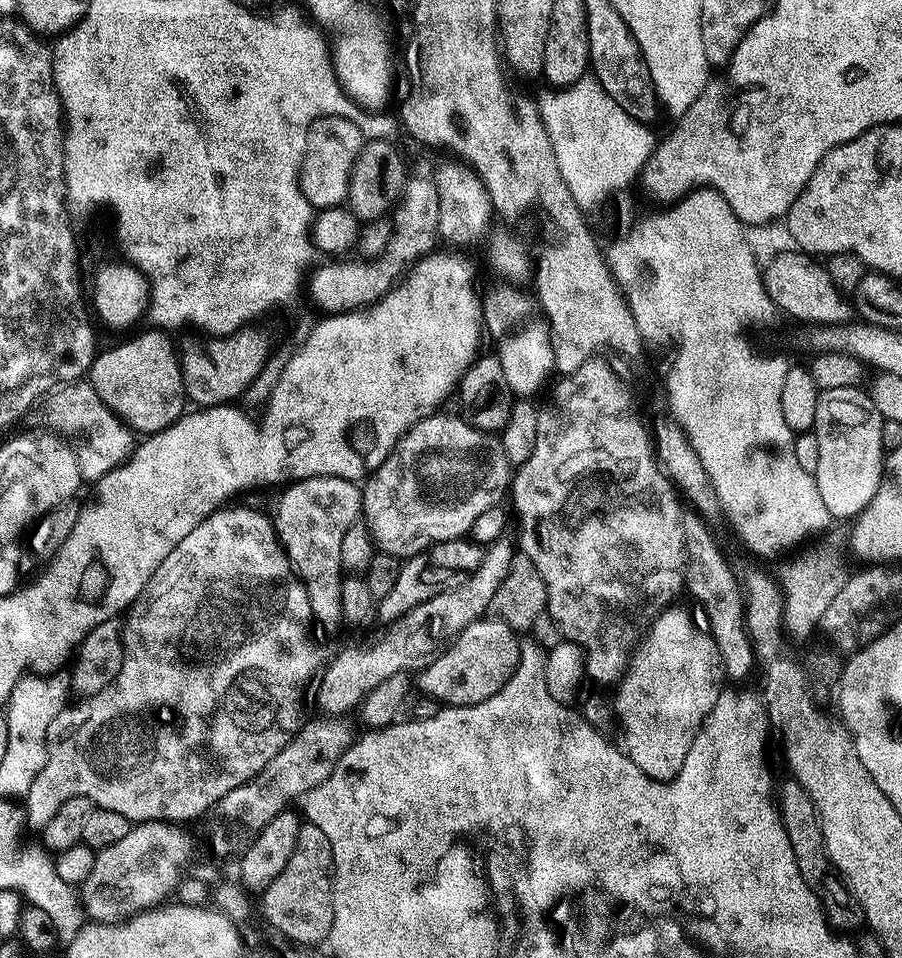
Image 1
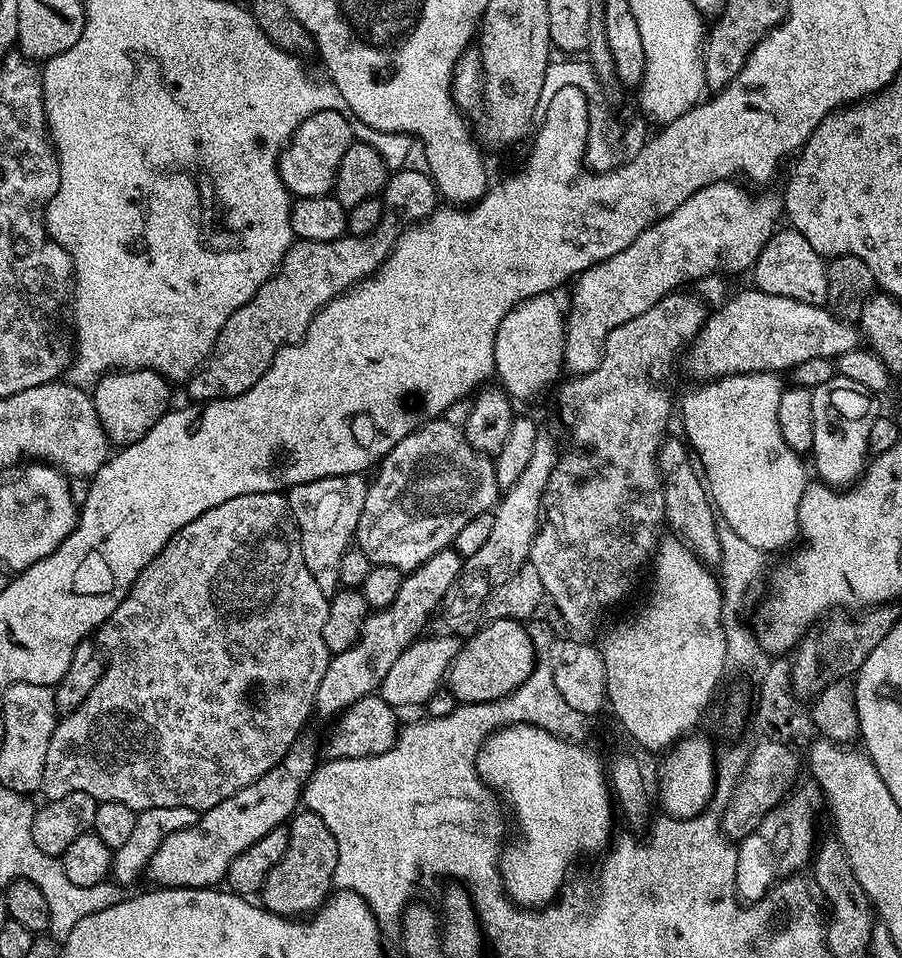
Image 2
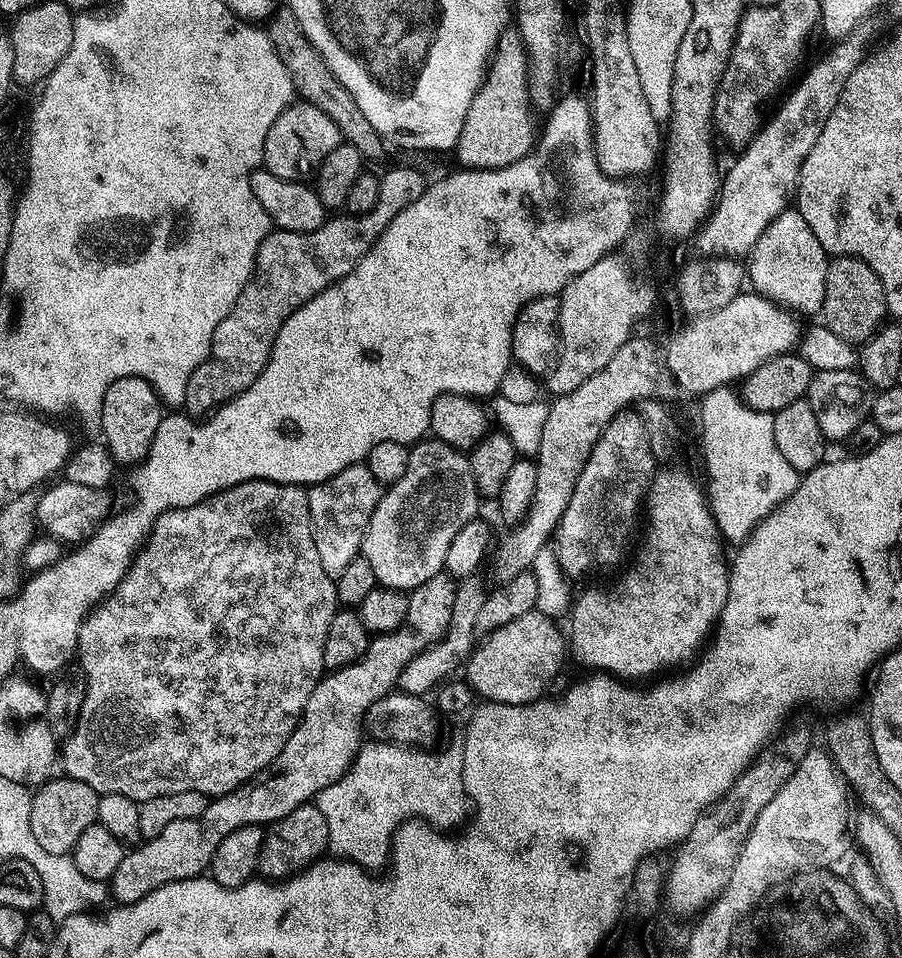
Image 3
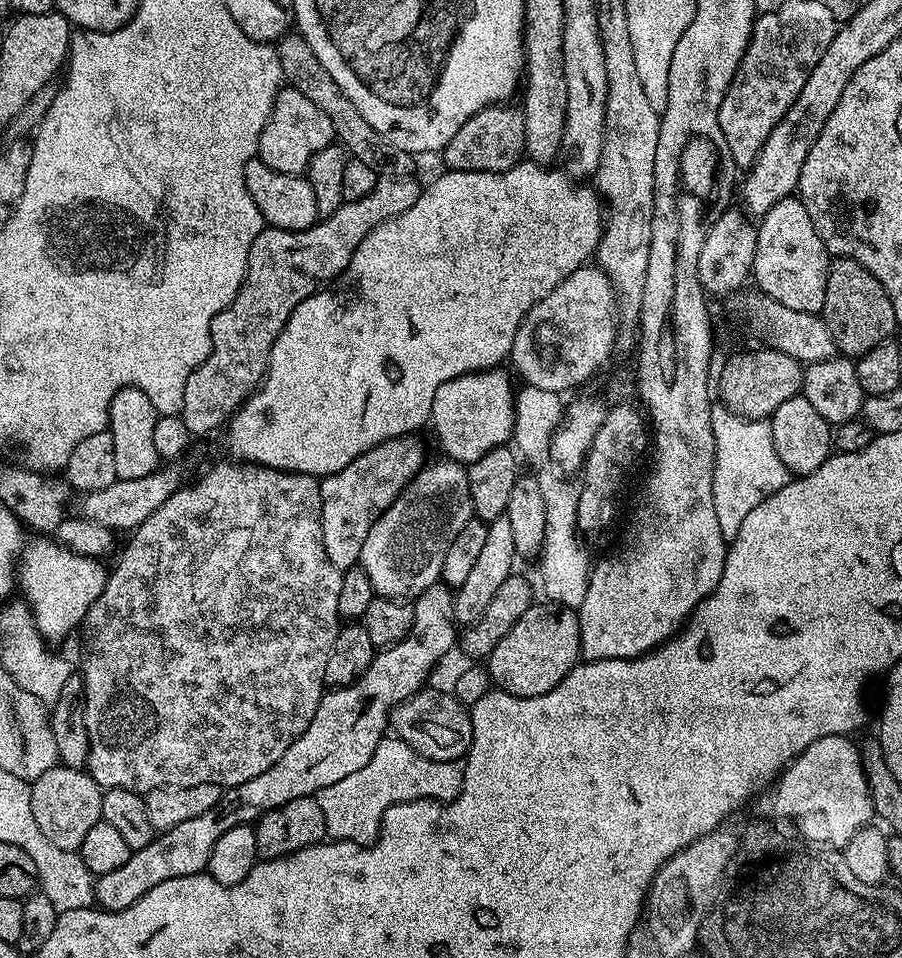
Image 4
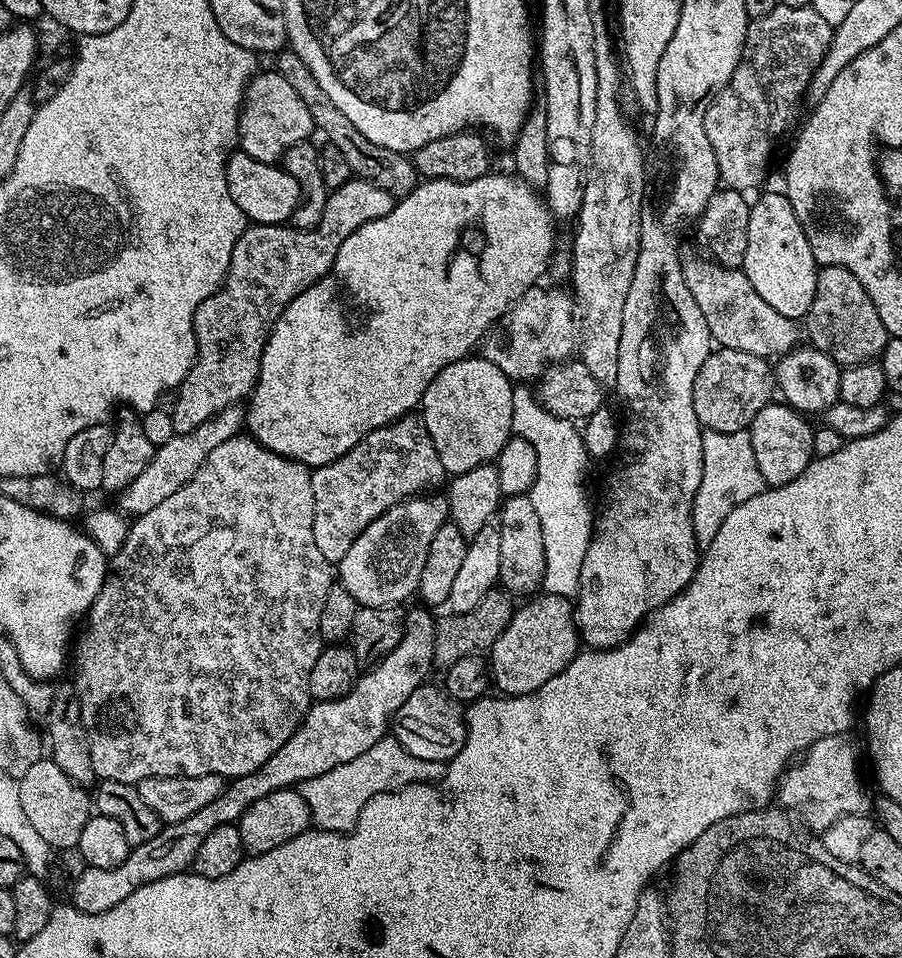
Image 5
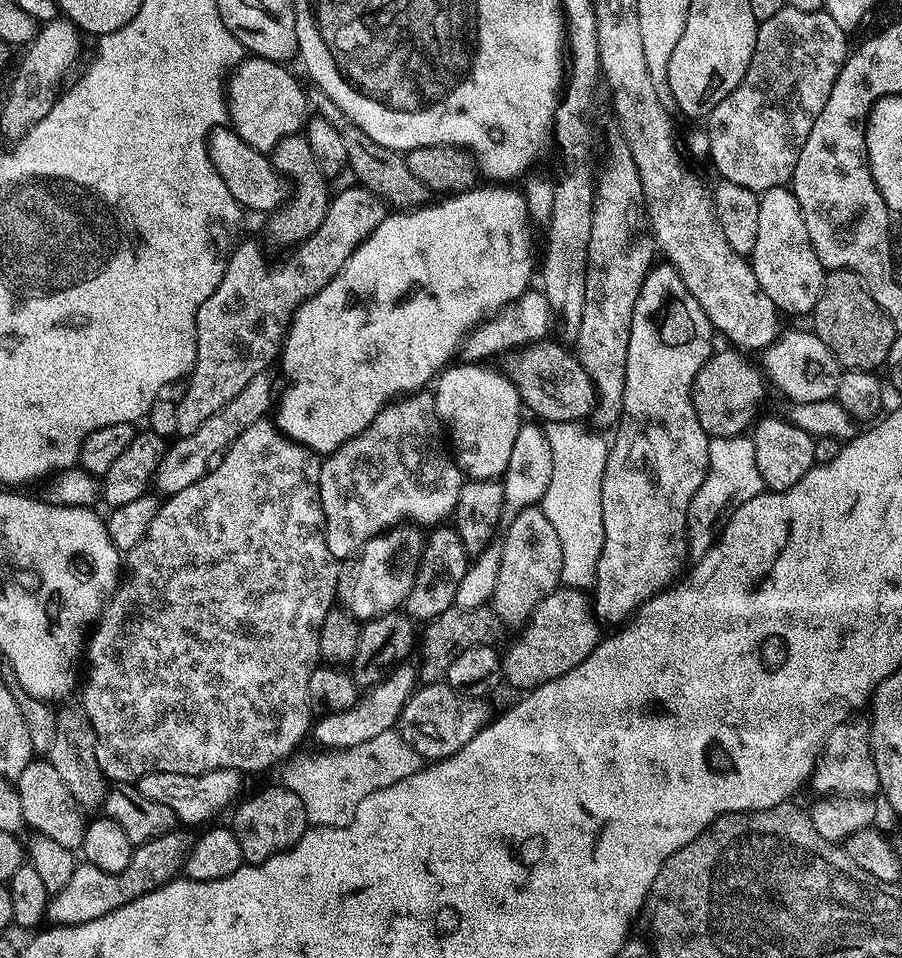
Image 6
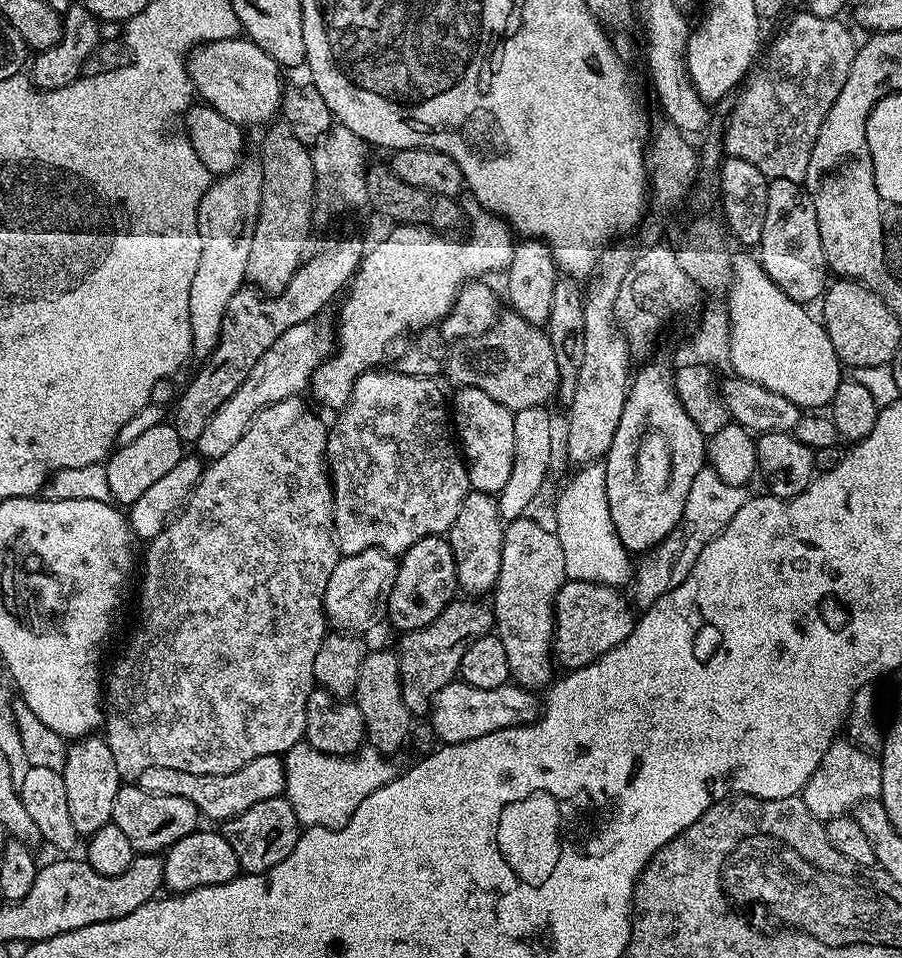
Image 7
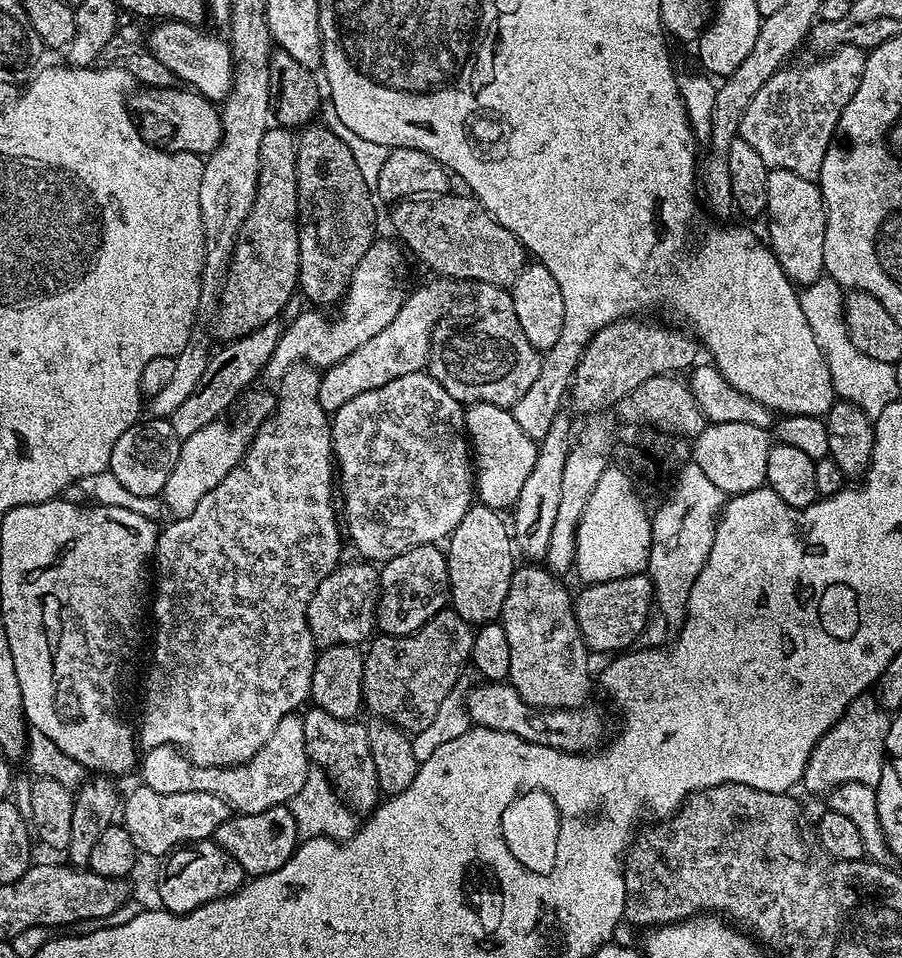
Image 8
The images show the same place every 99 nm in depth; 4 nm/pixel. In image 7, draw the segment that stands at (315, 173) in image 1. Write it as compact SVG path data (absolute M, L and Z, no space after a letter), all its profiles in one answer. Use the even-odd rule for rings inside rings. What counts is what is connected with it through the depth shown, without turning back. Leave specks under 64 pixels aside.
M212 40L209 44L196 45L186 59L195 95L203 103L211 104L218 114L222 114L222 118L230 118L230 122L241 126L264 126L281 111L286 91L286 84L280 81L282 69L253 40Z

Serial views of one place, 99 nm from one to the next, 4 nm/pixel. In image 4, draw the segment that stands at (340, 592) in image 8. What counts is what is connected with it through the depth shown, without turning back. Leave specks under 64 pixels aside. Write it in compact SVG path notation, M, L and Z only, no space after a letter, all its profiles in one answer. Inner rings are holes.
M444 458L441 461L433 468L425 467L409 482L407 494L401 494L376 519L362 542L358 564L366 570L366 578L370 578L370 586L377 597L403 601L422 595L431 584L437 583L444 570L446 551L445 541L440 541L440 532L451 537L457 531L455 520L473 519L467 471L455 460ZM420 496L436 496L436 508Z

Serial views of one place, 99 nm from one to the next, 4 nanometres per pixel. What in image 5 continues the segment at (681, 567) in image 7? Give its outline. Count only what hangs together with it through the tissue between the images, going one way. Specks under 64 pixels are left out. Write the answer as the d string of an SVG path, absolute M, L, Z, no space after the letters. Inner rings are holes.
M705 431L702 450L704 469L702 482L692 503L692 535L701 545L707 546L714 538L718 526L722 526L726 514L730 514L730 510L763 492L766 485L756 465L747 431Z

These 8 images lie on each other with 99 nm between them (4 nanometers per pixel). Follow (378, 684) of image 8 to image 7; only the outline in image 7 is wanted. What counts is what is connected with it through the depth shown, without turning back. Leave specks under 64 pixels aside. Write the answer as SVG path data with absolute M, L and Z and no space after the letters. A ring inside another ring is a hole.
M456 598L446 605L442 614L438 618L434 618L433 622L425 627L419 627L418 630L405 632L399 637L398 655L403 700L413 715L418 716L422 713L425 715L431 709L432 699L438 690L442 689L444 685L453 683L459 675L462 656L466 652L466 648L478 638L489 635L493 631L494 625L495 617L487 605L482 606L479 601L468 598Z

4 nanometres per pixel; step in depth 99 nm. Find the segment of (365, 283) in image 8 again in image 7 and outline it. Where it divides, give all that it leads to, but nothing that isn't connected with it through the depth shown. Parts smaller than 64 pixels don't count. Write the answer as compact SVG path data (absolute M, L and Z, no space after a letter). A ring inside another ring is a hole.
M320 314L311 320L298 322L298 326L290 326L290 330L278 337L274 346L270 346L270 350L266 350L266 354L254 362L254 370L250 370L246 382L234 390L229 400L222 402L210 422L206 422L206 430L202 430L200 437L194 441L194 448L201 457L208 456L209 461L217 460L226 454L226 450L230 450L230 446L234 446L234 442L238 442L238 438L242 438L242 434L246 434L252 420L263 408L303 393L303 388L305 391L309 387L320 363L334 351L334 324L325 316Z

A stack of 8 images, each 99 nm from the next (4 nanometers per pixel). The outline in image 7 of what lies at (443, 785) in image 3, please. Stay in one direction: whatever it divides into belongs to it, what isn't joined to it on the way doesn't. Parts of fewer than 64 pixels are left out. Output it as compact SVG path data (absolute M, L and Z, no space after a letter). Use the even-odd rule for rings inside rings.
M307 742L295 744L283 757L283 791L304 828L342 828L374 790L396 779L398 768L387 755L371 746L361 747L351 756L331 756L314 750ZM288 791L288 792L287 792Z

